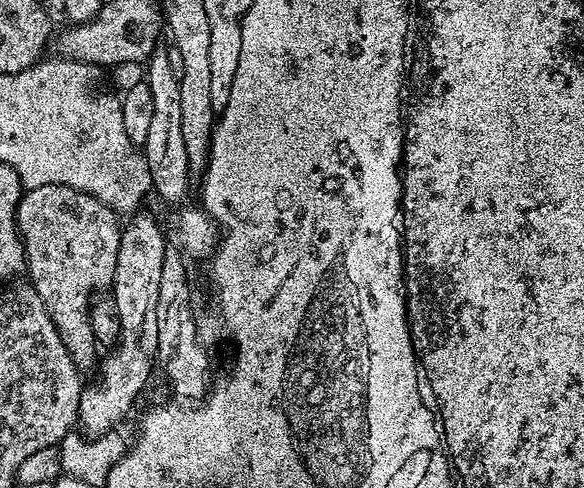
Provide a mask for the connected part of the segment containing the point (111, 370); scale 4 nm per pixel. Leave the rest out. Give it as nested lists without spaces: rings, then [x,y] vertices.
[[[141,212],[139,215],[132,215],[127,218],[126,224],[123,226],[122,232],[120,234],[120,246],[118,247],[118,267],[114,271],[114,279],[112,280],[112,288],[110,290],[110,295],[114,299],[114,303],[118,307],[118,323],[120,324],[120,338],[118,343],[111,350],[112,353],[108,358],[101,360],[98,365],[98,374],[100,373],[100,381],[96,381],[92,386],[81,388],[80,391],[80,416],[78,418],[79,428],[84,428],[83,432],[87,434],[89,438],[98,438],[104,433],[113,432],[117,428],[115,426],[127,415],[132,409],[132,404],[140,397],[140,392],[148,385],[148,380],[152,377],[152,368],[155,370],[157,368],[158,362],[156,360],[156,352],[158,351],[158,286],[160,280],[162,280],[162,259],[164,258],[164,246],[166,244],[166,238],[164,238],[164,233],[160,230],[160,225],[151,217],[150,214]]]

